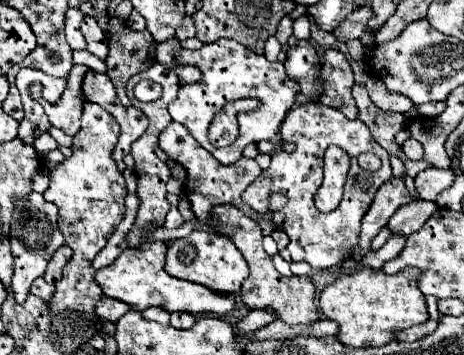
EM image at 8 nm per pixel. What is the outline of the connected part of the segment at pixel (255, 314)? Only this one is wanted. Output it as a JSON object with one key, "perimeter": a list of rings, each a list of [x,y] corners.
{"perimeter":[[[254,309],[246,317],[240,319],[236,335],[240,335],[240,331],[254,331],[256,327],[264,327],[264,325],[276,321],[276,319],[278,317],[272,313],[272,309]]]}

